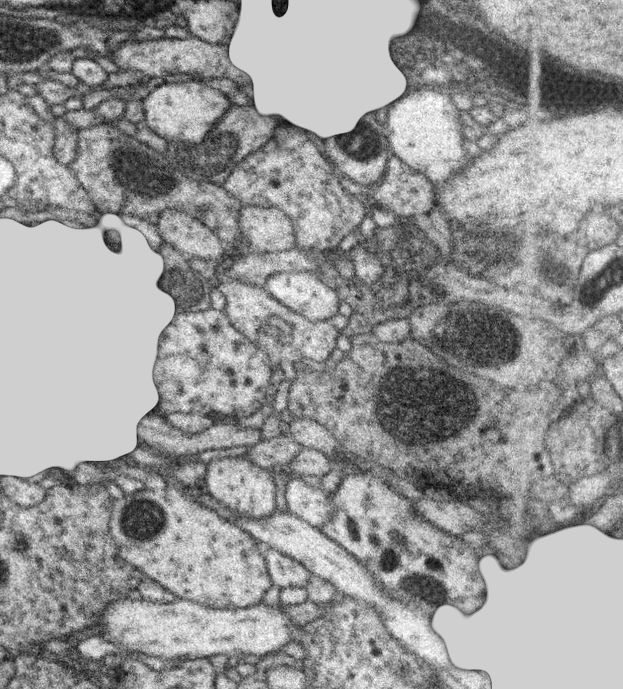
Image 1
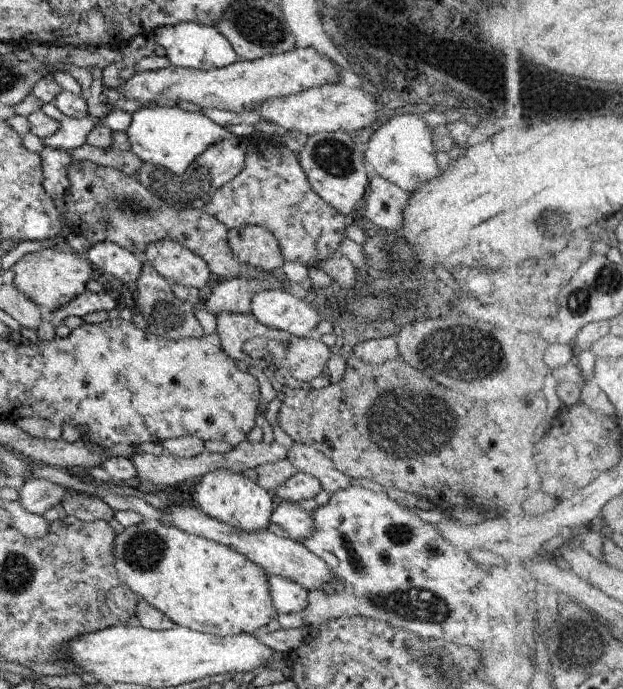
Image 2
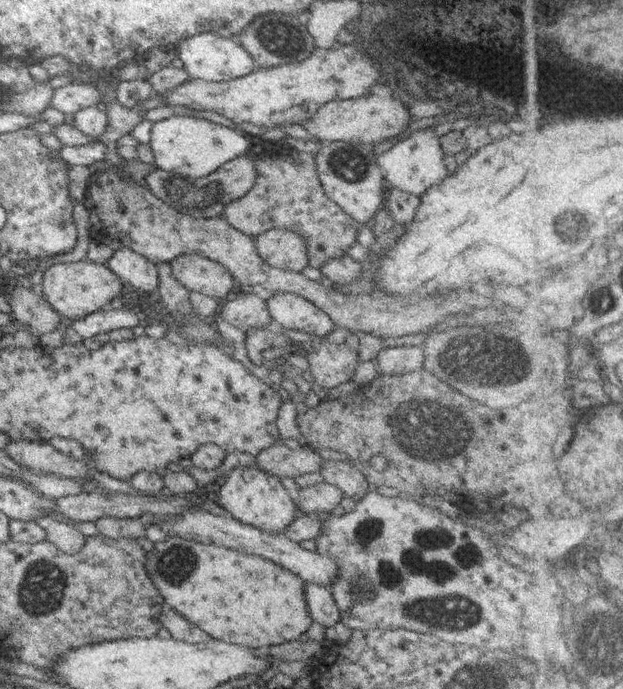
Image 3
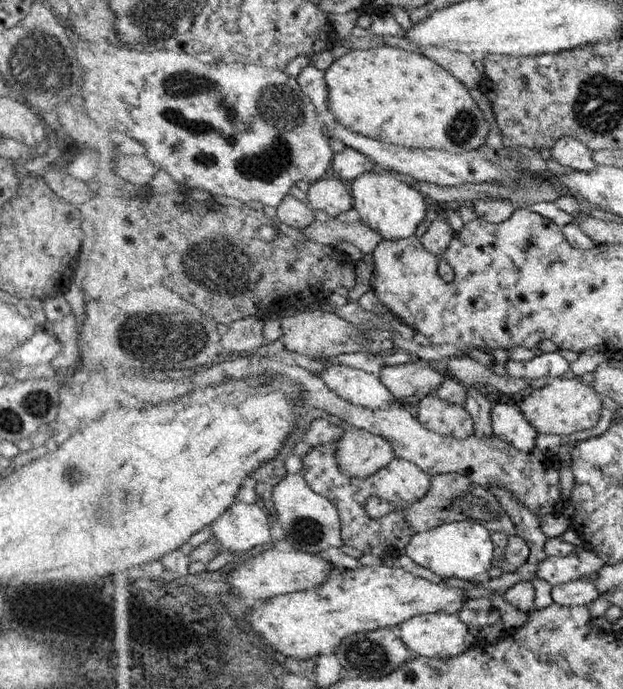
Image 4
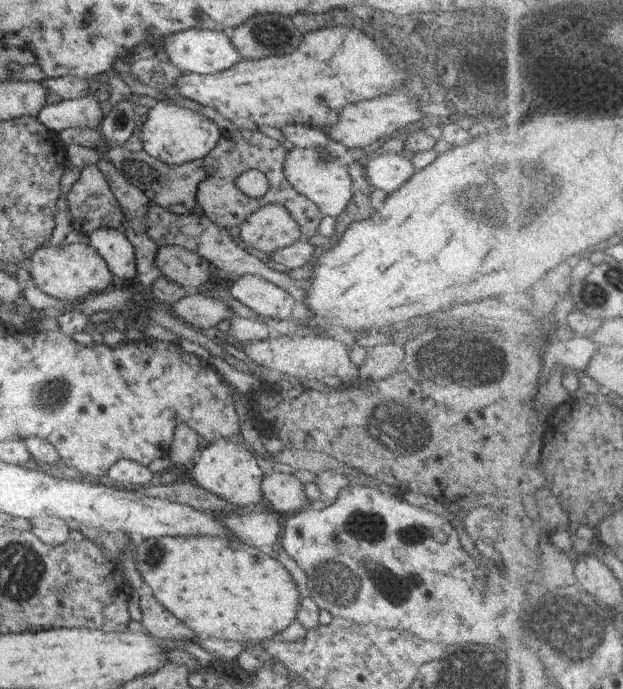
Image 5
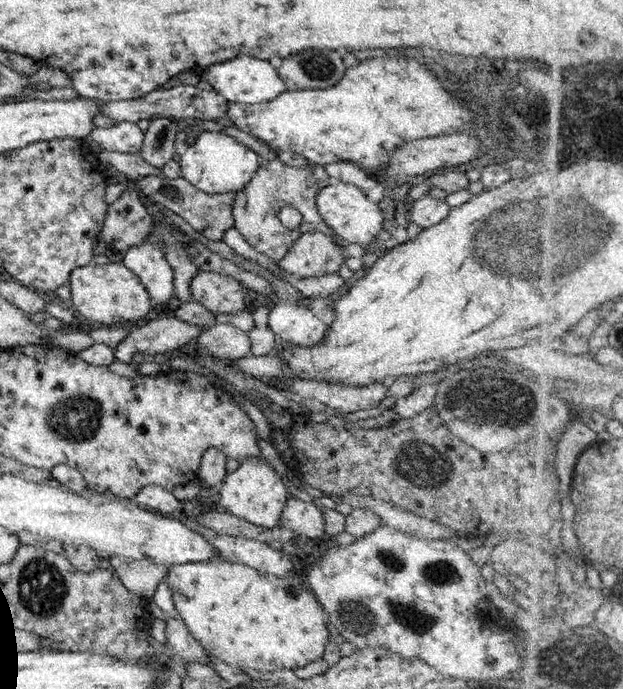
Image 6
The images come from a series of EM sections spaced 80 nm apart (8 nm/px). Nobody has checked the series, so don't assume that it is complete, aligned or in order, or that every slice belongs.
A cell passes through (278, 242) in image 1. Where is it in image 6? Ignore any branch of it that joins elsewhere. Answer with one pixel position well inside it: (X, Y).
(314, 254)

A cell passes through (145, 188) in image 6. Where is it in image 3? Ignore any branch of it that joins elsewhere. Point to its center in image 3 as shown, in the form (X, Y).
(199, 198)

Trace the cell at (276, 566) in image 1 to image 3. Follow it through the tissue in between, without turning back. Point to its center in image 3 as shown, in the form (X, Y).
(322, 607)

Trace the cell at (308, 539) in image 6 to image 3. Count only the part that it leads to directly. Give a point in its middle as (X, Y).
(321, 499)

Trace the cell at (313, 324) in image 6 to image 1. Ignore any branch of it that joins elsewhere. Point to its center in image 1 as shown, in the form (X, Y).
(300, 293)

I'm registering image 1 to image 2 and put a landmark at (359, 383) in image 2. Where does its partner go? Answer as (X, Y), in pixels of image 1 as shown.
(369, 364)

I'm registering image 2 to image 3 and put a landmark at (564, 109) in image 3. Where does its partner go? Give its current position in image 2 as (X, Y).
(546, 106)

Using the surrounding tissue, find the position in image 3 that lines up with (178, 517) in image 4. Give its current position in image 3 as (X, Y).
(471, 182)

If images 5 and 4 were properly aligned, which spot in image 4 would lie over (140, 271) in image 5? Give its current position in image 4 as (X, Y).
(486, 411)

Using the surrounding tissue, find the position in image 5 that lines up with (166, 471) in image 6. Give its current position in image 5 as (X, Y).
(139, 446)

